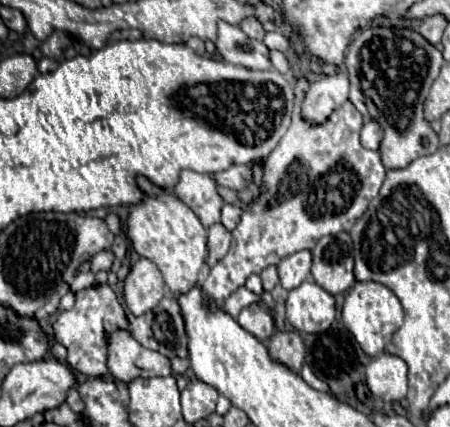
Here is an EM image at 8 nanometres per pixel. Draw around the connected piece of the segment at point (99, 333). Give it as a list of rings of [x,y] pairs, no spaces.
[[[92,285],[76,293],[76,303],[72,309],[62,311],[54,323],[54,337],[60,345],[68,349],[68,365],[88,377],[102,377],[108,373],[108,335],[112,331],[128,331],[130,323],[122,303],[110,285]]]

